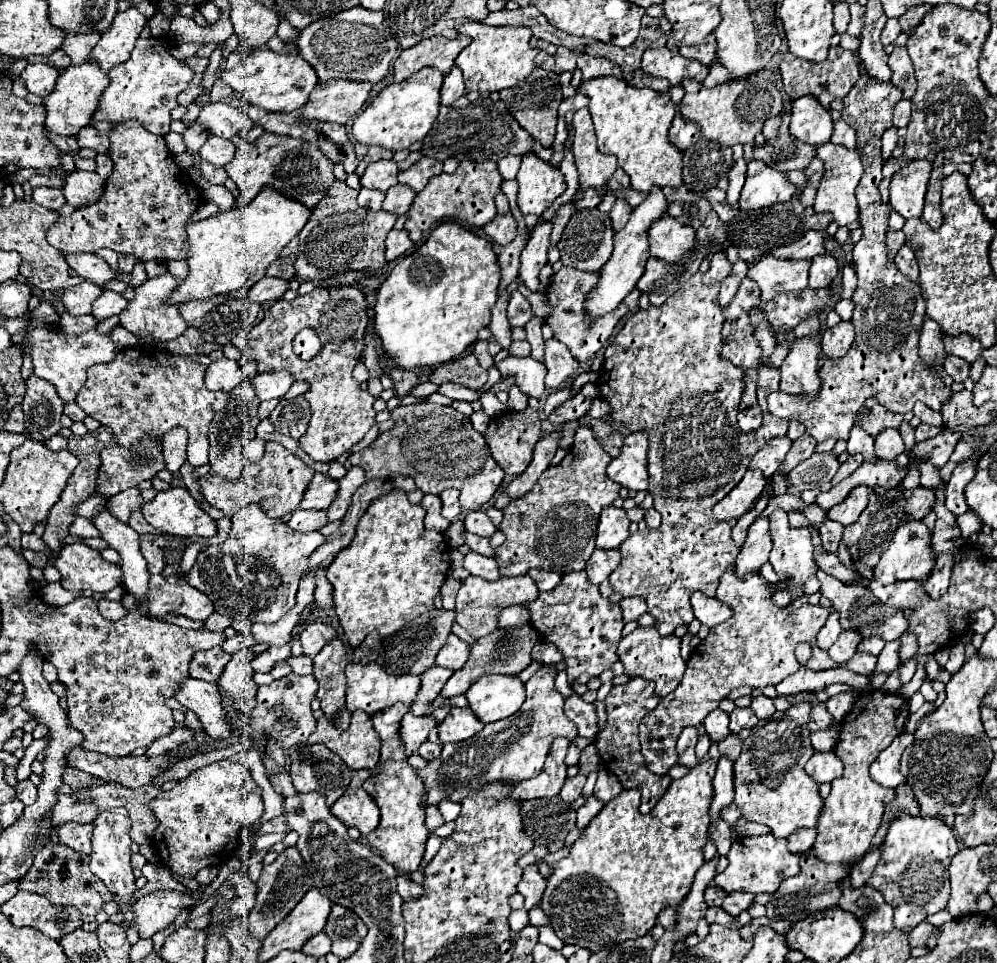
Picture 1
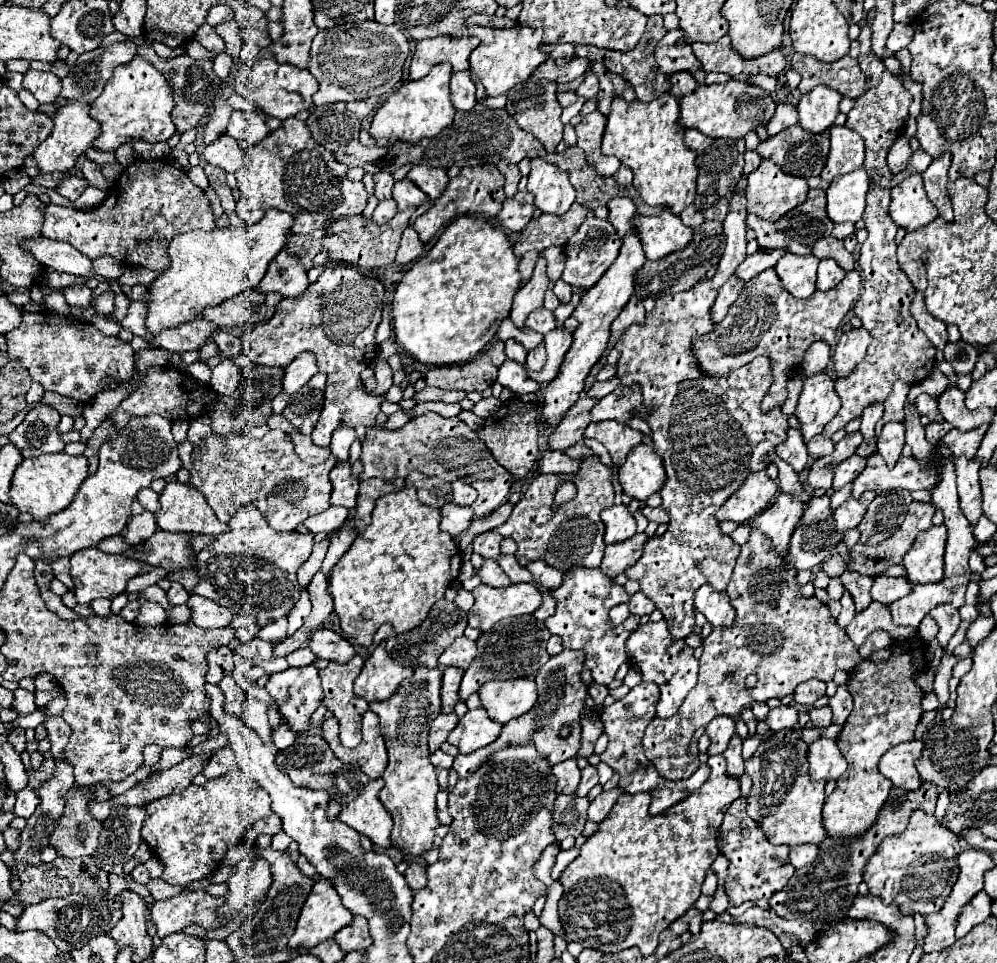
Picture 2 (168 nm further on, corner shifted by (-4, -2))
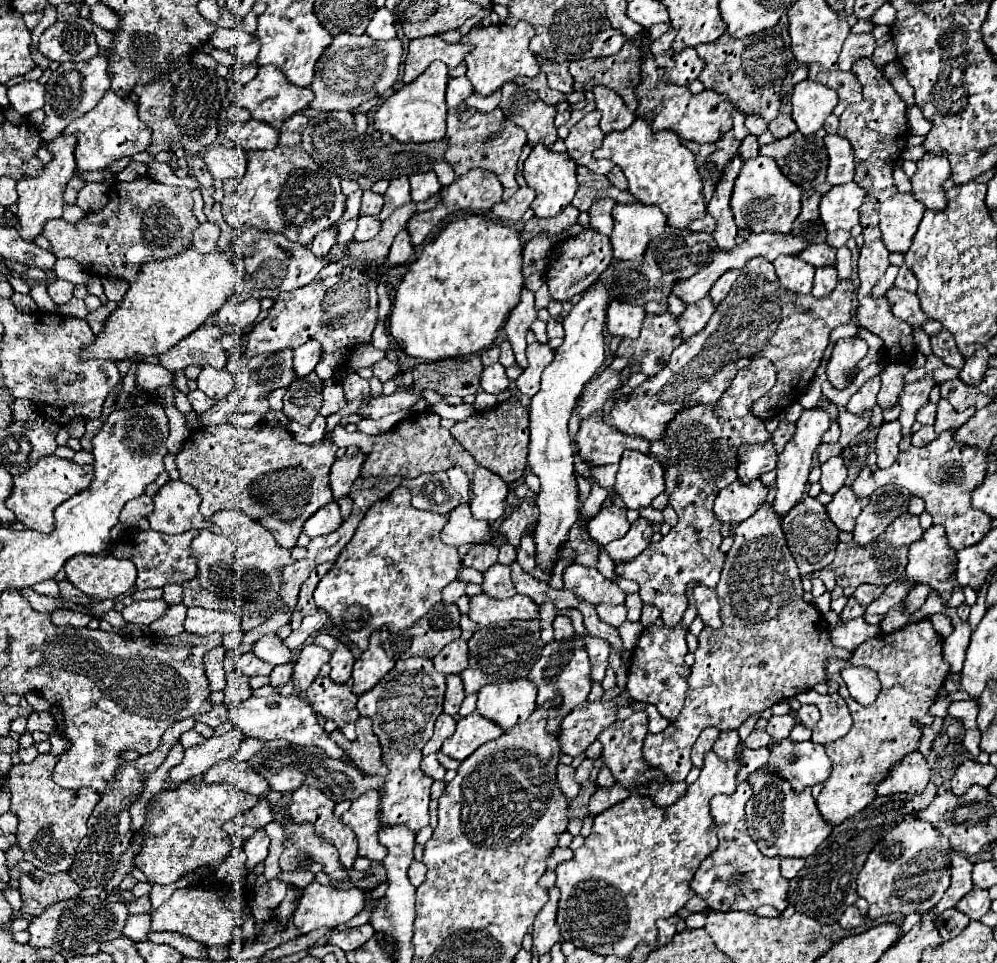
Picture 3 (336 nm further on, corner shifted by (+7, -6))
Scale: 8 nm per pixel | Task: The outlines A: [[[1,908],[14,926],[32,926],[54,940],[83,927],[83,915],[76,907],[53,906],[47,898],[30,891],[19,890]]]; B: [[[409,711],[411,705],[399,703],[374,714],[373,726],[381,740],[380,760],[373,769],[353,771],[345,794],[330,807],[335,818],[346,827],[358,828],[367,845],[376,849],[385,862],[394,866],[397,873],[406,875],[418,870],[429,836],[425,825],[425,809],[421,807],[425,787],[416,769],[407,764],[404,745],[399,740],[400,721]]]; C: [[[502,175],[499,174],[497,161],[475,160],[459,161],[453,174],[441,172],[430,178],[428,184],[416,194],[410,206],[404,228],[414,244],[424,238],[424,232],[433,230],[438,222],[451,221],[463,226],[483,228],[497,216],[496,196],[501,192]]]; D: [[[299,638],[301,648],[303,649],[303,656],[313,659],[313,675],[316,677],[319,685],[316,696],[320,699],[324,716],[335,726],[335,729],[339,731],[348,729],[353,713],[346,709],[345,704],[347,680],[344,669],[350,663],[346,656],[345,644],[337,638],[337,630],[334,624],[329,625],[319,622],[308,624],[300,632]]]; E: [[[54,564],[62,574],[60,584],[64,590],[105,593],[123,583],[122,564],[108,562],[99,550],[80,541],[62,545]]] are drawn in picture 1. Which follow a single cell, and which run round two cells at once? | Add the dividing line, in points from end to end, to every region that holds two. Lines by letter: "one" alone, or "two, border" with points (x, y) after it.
A: one
B: two, border (371, 769), (370, 775), (362, 783), (362, 786), (377, 805), (379, 821), (362, 838)
C: one
D: two, border (336, 637), (330, 639), (313, 659)
E: one

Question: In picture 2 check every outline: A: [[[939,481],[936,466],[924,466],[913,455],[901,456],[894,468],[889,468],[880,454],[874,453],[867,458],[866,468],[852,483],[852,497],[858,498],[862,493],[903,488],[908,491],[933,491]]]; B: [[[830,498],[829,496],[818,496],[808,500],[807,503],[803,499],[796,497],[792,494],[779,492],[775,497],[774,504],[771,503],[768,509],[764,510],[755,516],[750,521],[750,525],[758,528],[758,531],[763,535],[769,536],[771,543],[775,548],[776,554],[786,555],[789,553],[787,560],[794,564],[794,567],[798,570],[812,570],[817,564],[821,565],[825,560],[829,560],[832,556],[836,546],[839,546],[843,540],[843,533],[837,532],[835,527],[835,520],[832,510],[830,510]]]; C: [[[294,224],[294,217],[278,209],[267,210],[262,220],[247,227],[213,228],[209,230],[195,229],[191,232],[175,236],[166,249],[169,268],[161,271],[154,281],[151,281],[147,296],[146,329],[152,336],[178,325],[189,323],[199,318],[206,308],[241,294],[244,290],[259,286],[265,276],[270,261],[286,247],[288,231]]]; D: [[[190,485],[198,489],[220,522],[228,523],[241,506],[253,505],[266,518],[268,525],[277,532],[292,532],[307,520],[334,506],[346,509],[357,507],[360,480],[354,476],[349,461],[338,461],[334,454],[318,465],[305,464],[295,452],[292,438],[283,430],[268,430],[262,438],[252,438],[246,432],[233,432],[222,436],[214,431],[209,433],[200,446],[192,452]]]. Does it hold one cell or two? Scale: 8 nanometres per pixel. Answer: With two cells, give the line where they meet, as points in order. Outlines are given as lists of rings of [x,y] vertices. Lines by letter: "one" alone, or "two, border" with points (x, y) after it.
A: one
B: two, border (805, 503), (801, 518), (790, 536), (788, 551)
C: one
D: two, border (338, 461), (328, 474), (332, 486), (329, 498), (330, 505)

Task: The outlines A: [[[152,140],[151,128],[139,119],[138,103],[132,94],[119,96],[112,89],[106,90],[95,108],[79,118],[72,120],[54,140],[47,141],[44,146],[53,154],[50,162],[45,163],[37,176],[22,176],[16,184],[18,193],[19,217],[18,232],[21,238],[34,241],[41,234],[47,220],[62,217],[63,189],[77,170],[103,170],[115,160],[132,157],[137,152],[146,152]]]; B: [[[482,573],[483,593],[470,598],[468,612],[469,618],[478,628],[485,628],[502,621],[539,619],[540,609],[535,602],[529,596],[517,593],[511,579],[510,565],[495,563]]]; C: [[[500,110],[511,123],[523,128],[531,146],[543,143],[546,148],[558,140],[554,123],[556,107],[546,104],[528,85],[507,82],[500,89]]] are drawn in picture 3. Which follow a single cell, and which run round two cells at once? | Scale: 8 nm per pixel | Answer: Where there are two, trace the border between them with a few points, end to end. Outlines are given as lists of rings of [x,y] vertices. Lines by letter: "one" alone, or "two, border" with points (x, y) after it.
A: two, border (64, 133), (72, 133), (76, 137), (73, 152), (76, 168)
B: two, border (483, 593), (500, 599), (518, 593)
C: one

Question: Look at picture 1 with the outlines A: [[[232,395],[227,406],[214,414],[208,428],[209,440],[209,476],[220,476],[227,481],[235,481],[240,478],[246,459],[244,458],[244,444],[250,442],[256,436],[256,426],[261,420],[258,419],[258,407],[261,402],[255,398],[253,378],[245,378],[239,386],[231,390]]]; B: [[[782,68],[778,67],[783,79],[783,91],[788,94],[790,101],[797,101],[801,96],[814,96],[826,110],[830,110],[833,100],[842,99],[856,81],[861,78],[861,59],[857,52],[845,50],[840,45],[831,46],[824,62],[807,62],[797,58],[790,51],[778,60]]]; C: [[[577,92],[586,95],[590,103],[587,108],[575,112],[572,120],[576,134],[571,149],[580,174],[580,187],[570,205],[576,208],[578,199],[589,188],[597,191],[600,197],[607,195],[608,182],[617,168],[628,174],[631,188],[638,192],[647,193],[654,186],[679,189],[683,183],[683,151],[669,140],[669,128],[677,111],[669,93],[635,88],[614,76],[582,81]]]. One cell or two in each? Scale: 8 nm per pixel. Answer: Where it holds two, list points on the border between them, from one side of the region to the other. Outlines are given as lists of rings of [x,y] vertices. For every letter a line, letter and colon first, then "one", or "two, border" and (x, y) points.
A: one
B: one
C: two, border (587, 108), (594, 126), (597, 148), (601, 152), (612, 154), (616, 158), (619, 167)

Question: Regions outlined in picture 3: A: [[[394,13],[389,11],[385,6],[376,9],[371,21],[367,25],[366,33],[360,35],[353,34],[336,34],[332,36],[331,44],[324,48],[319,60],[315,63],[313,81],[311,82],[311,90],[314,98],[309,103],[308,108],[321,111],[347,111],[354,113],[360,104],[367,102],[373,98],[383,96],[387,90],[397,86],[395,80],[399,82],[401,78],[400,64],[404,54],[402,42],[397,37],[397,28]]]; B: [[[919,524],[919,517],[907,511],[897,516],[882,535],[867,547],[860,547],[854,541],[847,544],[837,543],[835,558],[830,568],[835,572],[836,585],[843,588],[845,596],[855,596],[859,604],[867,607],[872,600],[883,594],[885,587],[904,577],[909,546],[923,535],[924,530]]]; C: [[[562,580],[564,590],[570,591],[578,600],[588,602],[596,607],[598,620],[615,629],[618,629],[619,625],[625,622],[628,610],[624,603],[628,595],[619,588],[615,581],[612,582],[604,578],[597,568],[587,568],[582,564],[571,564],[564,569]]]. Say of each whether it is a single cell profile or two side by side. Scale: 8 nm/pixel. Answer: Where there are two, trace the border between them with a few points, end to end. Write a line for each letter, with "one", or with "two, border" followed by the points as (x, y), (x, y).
A: two, border (366, 32), (376, 39), (396, 37)
B: two, border (885, 586), (875, 583), (862, 583), (852, 595)
C: two, border (623, 604), (600, 604), (596, 607)

